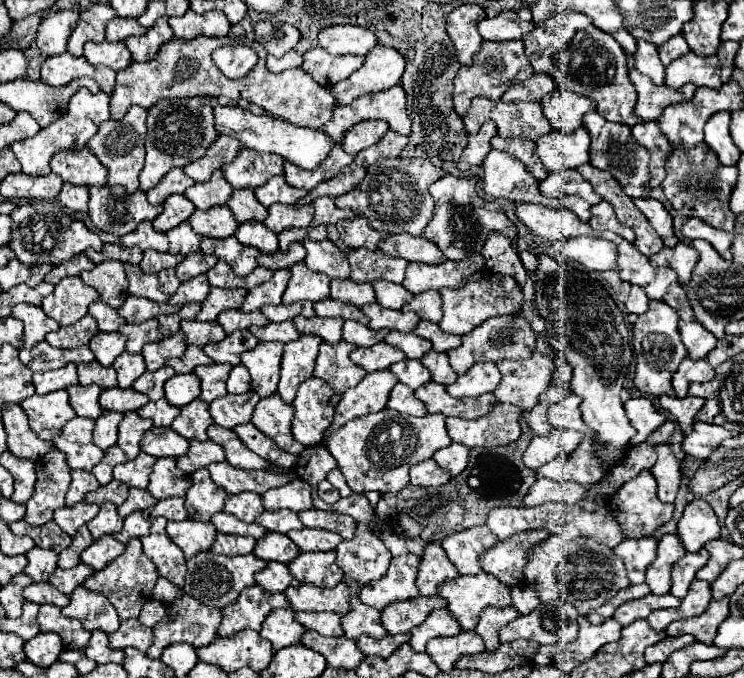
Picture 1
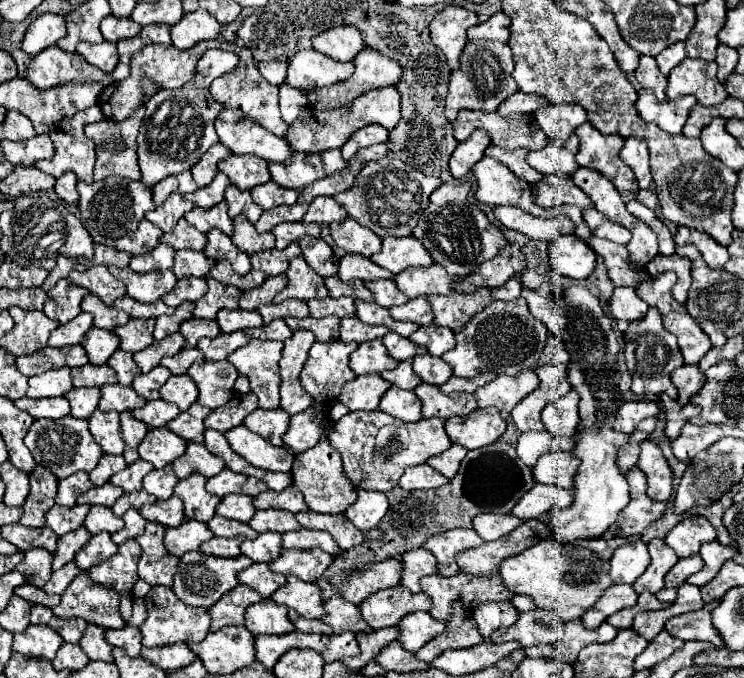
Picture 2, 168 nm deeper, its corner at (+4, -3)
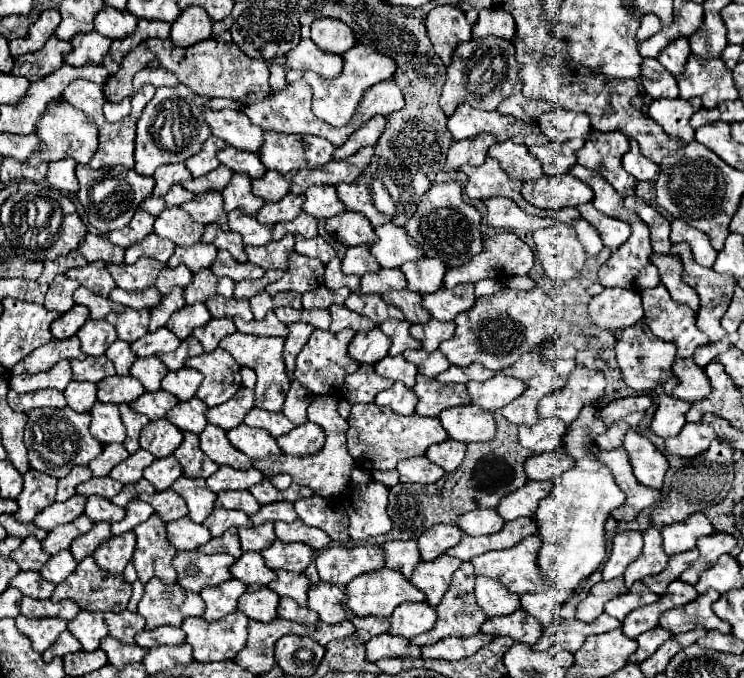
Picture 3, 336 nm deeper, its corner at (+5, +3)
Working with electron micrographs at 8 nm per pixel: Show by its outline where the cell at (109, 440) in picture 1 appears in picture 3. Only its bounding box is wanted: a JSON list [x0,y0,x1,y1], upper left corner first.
[91,402,125,444]

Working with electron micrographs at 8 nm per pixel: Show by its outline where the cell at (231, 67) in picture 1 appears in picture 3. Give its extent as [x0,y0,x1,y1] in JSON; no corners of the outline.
[135,84,239,176]

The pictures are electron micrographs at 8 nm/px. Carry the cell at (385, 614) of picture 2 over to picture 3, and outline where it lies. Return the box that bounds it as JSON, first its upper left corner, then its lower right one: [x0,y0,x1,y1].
[345,568,425,616]

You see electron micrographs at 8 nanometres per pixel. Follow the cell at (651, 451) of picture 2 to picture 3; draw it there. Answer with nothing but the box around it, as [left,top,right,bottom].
[623,430,669,490]

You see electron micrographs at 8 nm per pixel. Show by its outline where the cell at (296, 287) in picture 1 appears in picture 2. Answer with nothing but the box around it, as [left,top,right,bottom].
[274,256,328,302]

